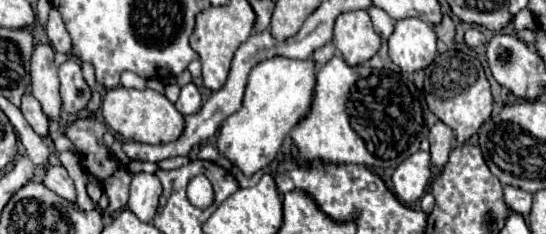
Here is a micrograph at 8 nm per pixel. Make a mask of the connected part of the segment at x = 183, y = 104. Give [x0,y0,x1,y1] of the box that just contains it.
[174,84,202,116]

